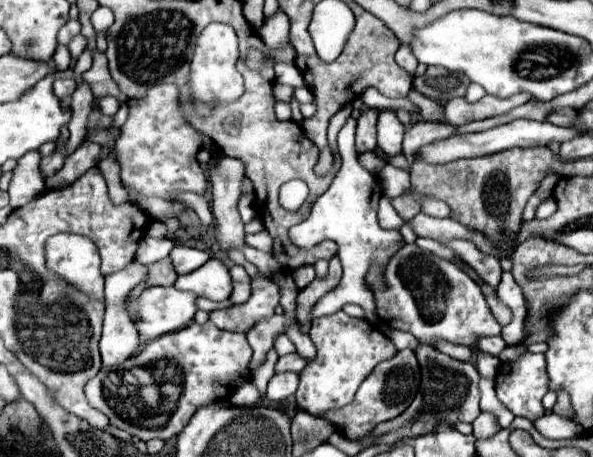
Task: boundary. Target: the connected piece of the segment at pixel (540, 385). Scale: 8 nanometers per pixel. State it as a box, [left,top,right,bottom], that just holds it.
[495,351,549,421]

